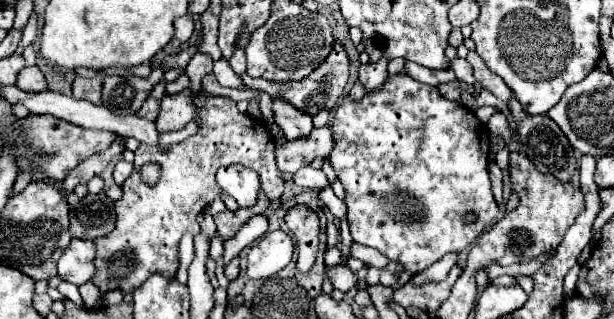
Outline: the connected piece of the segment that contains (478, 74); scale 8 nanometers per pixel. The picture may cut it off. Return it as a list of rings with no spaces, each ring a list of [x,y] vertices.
[[[469,52],[467,62],[471,64],[471,68],[475,72],[475,80],[481,84],[481,88],[487,88],[491,94],[501,98],[503,102],[507,102],[509,96],[513,96],[513,92],[507,88],[507,84],[485,66],[485,62],[481,60],[481,56],[477,52]]]

